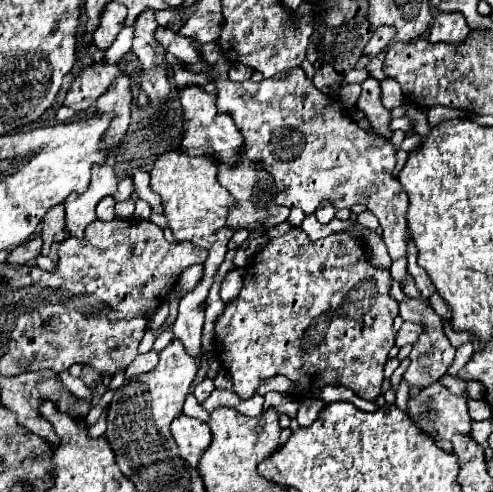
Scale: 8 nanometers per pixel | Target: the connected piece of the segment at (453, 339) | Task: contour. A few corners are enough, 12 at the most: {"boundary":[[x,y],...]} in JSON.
{"boundary":[[446,325],[446,337],[454,347],[470,341],[468,333],[458,333]]}

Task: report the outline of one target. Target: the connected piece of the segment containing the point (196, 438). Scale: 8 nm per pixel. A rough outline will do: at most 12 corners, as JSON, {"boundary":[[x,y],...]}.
{"boundary":[[180,415],[172,423],[178,455],[196,469],[212,441],[210,427]]}

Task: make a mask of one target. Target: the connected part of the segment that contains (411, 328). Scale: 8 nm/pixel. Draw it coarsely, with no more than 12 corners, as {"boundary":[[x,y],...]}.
{"boundary":[[404,321],[396,345],[414,345],[424,327]]}

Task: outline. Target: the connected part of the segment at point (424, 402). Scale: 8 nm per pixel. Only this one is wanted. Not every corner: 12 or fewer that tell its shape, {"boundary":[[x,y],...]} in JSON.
{"boundary":[[440,381],[410,397],[406,413],[434,441],[472,437],[466,399]]}

